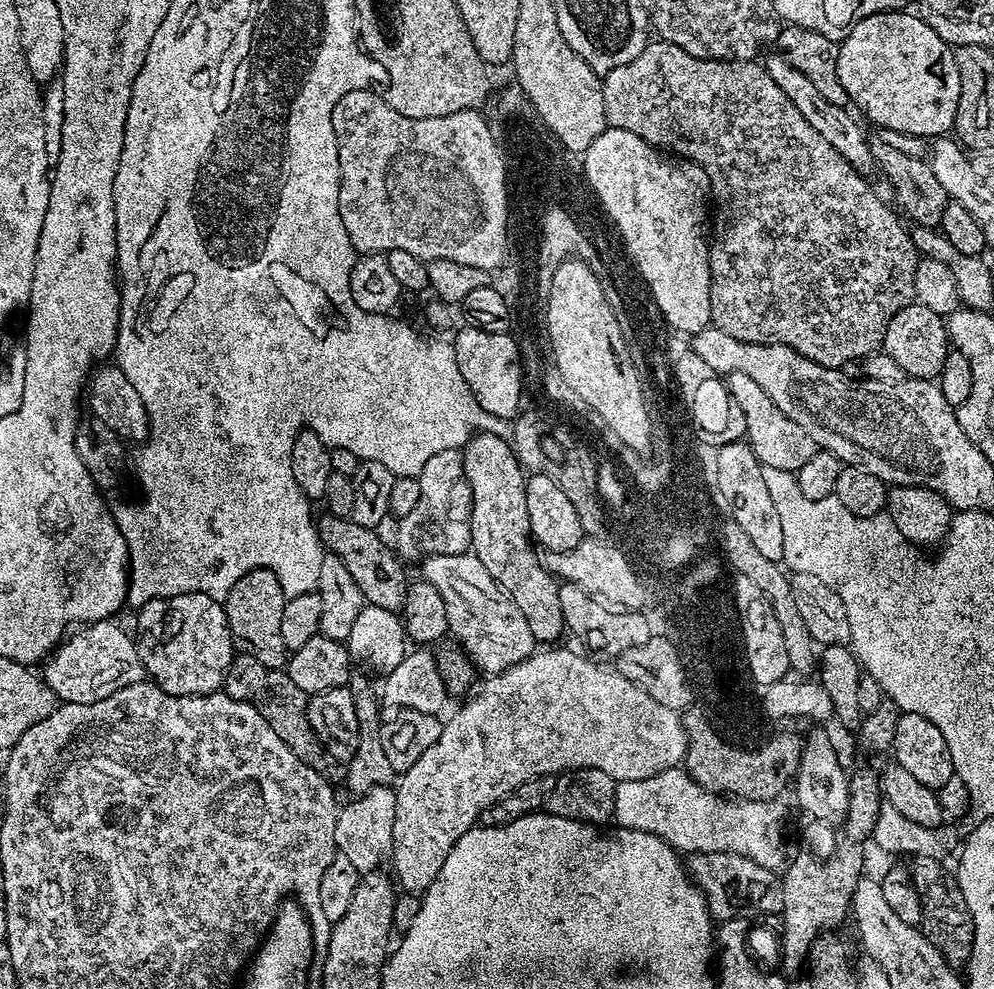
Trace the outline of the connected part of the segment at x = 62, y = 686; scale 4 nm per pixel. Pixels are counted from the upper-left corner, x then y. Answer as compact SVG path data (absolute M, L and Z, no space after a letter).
M109 618L79 627L47 657L42 680L61 703L92 705L102 701L105 696L118 694L118 690L126 686L145 683L146 673L142 658L138 658L136 641L129 633L127 636L116 622Z

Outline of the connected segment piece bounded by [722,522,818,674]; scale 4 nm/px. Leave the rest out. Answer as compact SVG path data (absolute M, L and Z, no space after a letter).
M728 522L728 525L723 525L722 533L728 537L728 548L724 554L727 563L732 563L739 575L751 578L754 586L758 586L758 590L762 590L766 598L770 598L770 604L774 606L774 612L782 626L782 638L786 638L791 671L796 674L811 673L808 671L811 668L815 669L818 664L817 657L815 655L812 657L814 641L810 630L806 630L806 622L802 622L802 614L798 610L797 603L794 602L794 590L789 573L777 561L765 558L754 546L754 542L750 542L750 534L746 534L742 526L738 526L735 522Z

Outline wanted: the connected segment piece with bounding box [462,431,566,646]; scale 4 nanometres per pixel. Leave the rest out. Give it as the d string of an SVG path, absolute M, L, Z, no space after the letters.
M477 431L462 449L464 473L470 482L472 491L472 546L471 555L486 566L490 578L518 606L522 618L526 618L526 626L530 626L530 634L541 645L548 646L566 629L562 618L562 601L558 599L560 584L551 571L544 569L540 561L541 553L532 539L530 530L530 514L526 510L526 472L516 456L513 445L505 437L495 436L492 432Z

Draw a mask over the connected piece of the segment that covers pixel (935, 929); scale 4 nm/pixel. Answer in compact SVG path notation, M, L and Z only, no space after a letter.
M911 857L910 871L912 885L918 890L922 902L924 922L922 931L934 946L945 956L953 966L967 965L972 957L972 947L975 944L974 922L970 910L966 906L966 898L962 898L962 890L958 886L955 875L947 868L943 860L926 857Z

